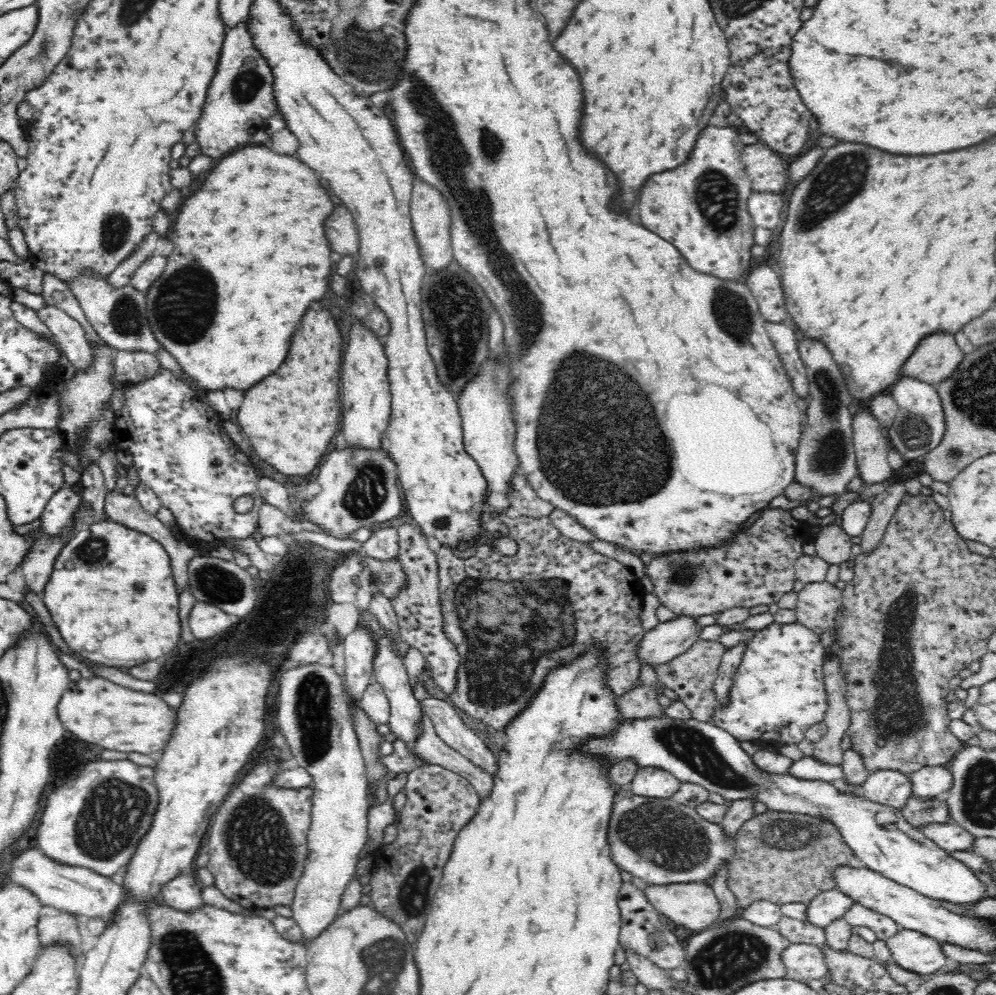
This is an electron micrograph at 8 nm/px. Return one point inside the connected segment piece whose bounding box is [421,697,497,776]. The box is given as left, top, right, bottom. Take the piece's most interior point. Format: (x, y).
(448, 726)

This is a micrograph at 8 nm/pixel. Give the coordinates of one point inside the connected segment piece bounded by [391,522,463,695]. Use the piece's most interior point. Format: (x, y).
(417, 605)

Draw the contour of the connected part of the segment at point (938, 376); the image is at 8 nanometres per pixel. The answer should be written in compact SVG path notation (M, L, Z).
M938 331L920 340L902 369L905 376L936 386L953 374L964 357L954 333Z

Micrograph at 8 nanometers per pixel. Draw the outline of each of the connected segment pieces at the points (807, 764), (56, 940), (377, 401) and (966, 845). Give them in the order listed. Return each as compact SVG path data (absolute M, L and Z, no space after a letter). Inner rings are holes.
M813 755L794 761L787 768L787 774L796 780L832 782L840 780L840 778L844 779L844 769L842 769L841 764L826 763Z
M61 911L52 916L39 914L36 928L41 950L50 946L65 946L74 959L82 956L84 942L78 914L68 911Z
M361 320L350 332L350 342L344 354L342 366L342 436L352 450L378 450L387 431L391 415L390 382L387 377L388 361L384 354L383 342L376 340L363 327Z
M954 823L928 824L920 832L932 839L940 848L952 852L975 852L975 836L966 828Z

